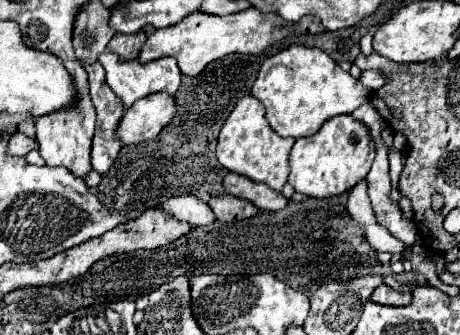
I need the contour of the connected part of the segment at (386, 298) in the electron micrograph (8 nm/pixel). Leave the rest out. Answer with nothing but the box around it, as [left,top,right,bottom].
[370,285,412,306]

